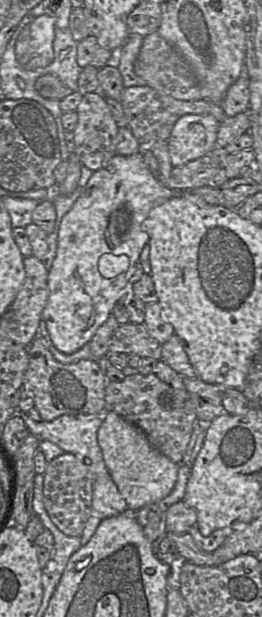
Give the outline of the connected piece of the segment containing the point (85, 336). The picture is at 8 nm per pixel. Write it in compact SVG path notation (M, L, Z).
M142 152L129 156L115 154L104 167L93 171L82 193L60 222L56 255L48 270L48 298L42 319L53 345L59 351L72 354L91 341L97 329L112 314L119 296L128 290L128 279L135 270L143 247L149 242L149 235L142 224L150 210L159 202L182 193L193 193L211 205L234 209L220 188L207 185L192 190L172 190L160 184L146 166Z

